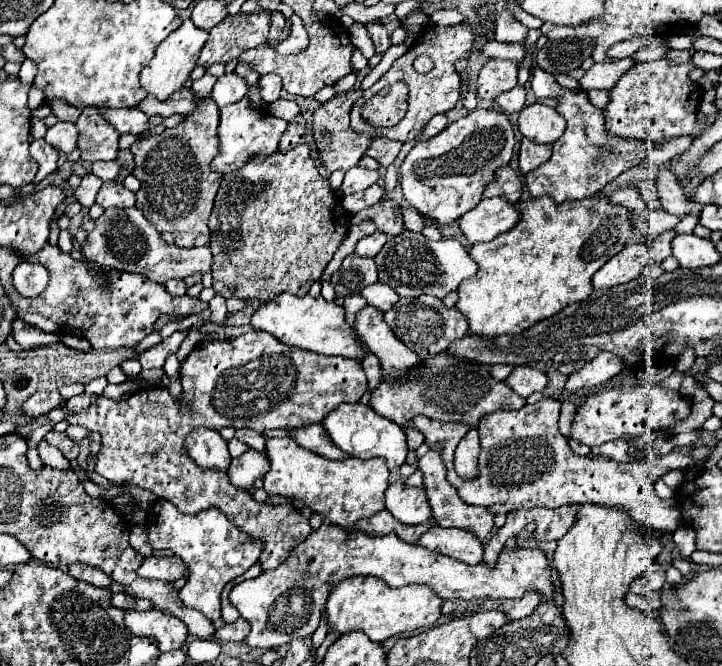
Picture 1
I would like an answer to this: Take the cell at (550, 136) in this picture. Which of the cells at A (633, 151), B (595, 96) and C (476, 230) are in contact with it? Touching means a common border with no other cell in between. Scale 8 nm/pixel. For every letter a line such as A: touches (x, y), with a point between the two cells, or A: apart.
A: touches (565, 125)
B: apart
C: apart

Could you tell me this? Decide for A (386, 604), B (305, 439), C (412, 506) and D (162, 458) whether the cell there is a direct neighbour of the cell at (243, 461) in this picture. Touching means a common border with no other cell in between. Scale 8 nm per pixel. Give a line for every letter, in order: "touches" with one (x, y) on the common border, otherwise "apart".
A: apart
B: apart
C: apart
D: touches (232, 484)

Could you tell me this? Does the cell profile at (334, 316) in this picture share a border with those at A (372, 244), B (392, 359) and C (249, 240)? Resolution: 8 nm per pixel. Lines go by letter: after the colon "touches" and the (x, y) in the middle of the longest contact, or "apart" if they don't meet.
A: apart
B: touches (360, 338)
C: touches (284, 292)

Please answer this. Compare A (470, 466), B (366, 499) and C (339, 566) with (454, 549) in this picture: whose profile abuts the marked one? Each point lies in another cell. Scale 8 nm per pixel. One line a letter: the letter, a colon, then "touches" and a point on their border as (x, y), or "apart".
A: apart
B: apart
C: touches (447, 555)

